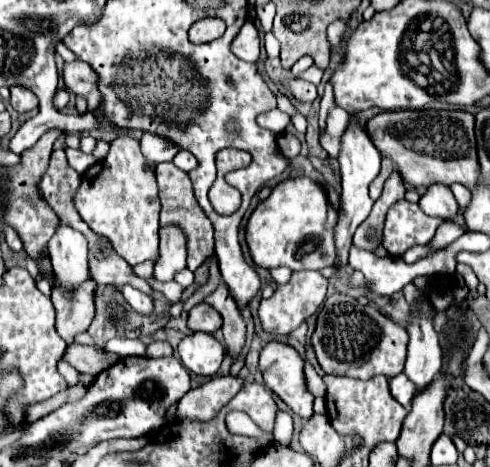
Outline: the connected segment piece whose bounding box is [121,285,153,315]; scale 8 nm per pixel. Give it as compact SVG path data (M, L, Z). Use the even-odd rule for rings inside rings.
M123 285L121 291L123 291L125 301L127 301L137 313L141 313L141 315L151 315L151 313L153 313L153 301L151 301L149 297L145 297L145 293L135 291L135 289L129 287L129 285Z

